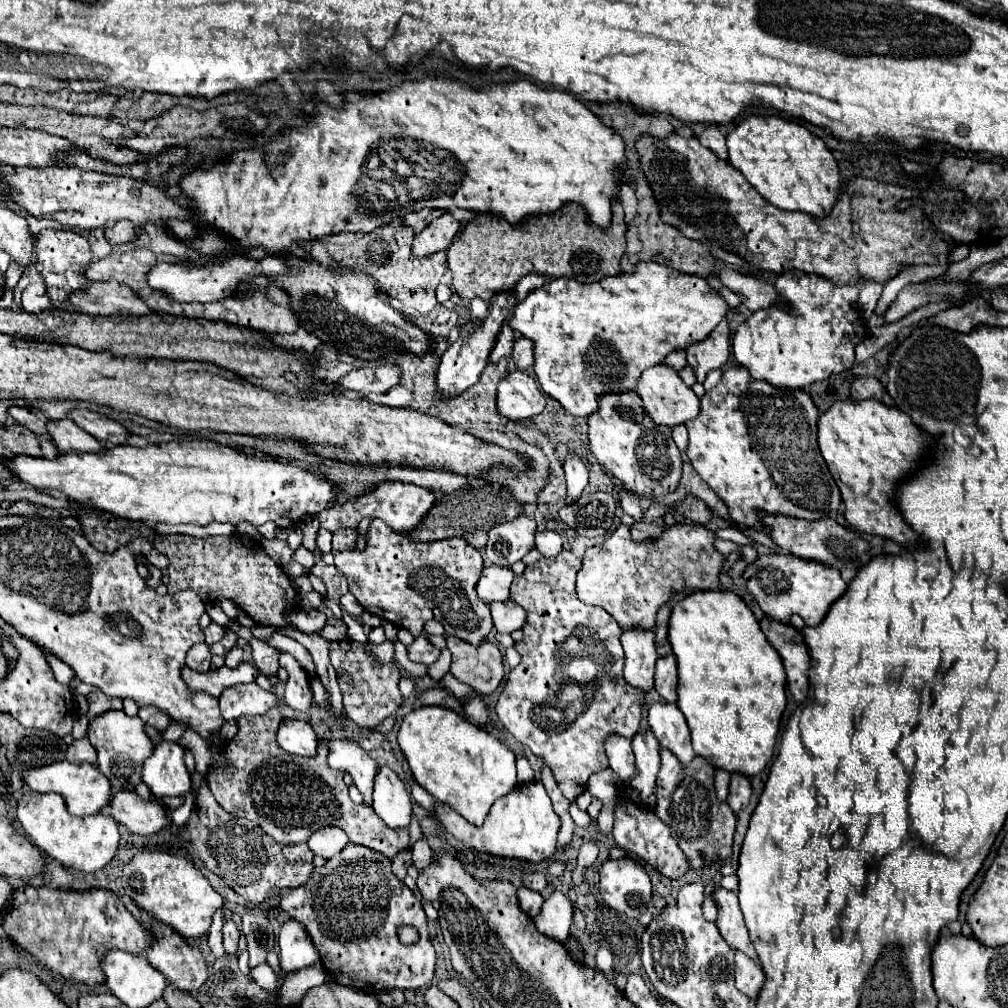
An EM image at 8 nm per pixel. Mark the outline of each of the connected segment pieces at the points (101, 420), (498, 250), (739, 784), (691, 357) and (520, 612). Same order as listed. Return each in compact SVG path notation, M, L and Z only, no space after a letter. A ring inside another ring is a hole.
M75 409L69 413L69 417L79 427L83 427L87 433L95 435L95 439L99 439L99 441L109 441L113 445L125 445L131 435L121 423L117 423L101 413L93 413L89 409Z
M613 201L611 227L601 231L591 223L579 205L563 205L551 215L531 217L527 223L513 229L509 221L497 215L477 215L463 233L453 239L447 249L447 265L453 275L455 293L469 303L479 297L489 303L499 293L513 291L521 277L529 273L547 277L569 277L581 283L595 283L603 277L621 275L621 259L625 255L625 231L623 207Z
M731 775L731 789L729 789L727 803L733 807L733 811L737 813L741 807L745 807L749 803L749 797L751 797L751 781L749 781L749 777Z
M727 321L709 335L709 339L703 339L701 343L695 343L687 349L687 365L693 367L695 377L699 383L705 381L707 373L711 369L719 369L729 359L729 327Z
M503 601L503 603L491 603L491 617L495 623L495 629L499 633L513 633L517 629L523 629L523 625L527 623L527 613L523 607L519 607L517 603Z

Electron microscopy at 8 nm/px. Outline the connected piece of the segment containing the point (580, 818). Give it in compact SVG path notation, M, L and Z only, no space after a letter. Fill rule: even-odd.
M571 801L571 807L569 807L569 813L571 813L571 817L573 817L575 825L579 825L579 827L587 827L587 825L591 823L589 815L587 815L585 811L581 811L581 809L577 807L577 803L575 803L575 801Z

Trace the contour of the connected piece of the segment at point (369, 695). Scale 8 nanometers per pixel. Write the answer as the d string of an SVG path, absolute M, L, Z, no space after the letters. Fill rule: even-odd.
M351 639L329 643L329 659L337 675L341 677L339 685L343 691L345 713L359 727L377 727L381 725L383 719L387 719L403 705L403 697L399 693L399 669L393 661L391 663L377 661L373 655L365 651L363 643Z

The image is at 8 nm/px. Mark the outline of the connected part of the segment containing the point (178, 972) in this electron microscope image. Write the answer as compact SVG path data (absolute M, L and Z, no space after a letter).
M153 925L155 943L147 949L149 963L161 971L171 985L183 993L197 991L209 977L207 961L197 947L191 947L167 925Z

